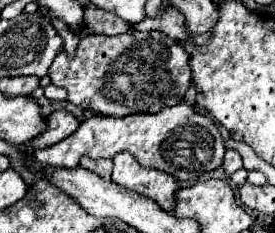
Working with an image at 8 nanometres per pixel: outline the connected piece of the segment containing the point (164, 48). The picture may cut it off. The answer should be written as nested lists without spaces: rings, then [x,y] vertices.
[[[129,31],[117,37],[87,35],[81,39],[77,55],[73,59],[69,59],[63,51],[55,57],[55,61],[49,67],[49,75],[53,85],[65,87],[69,91],[67,99],[71,103],[111,117],[125,117],[133,113],[157,113],[165,107],[181,103],[185,91],[191,85],[189,53],[179,41],[173,41],[161,31]]]

